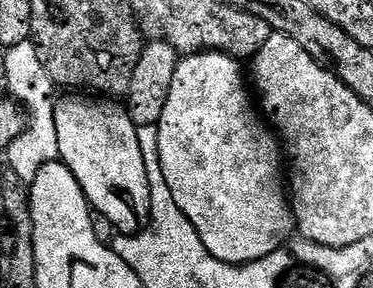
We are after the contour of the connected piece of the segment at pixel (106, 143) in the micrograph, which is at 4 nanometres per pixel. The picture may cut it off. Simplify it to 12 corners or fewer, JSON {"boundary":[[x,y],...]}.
{"boundary":[[60,97],[59,157],[120,235],[151,220],[139,127],[118,101]]}

